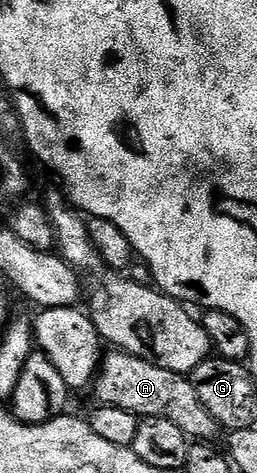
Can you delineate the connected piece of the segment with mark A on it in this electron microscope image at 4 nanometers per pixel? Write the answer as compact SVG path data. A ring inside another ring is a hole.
M112 350L100 362L94 381L95 390L100 404L118 406L118 410L130 410L130 414L141 418L166 418L193 441L215 441L218 433L216 420L210 410L198 402L198 394L194 394L194 386L187 375L162 370L162 366L154 366L134 354Z

